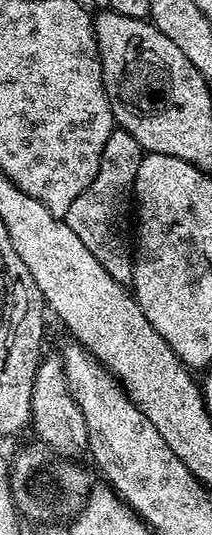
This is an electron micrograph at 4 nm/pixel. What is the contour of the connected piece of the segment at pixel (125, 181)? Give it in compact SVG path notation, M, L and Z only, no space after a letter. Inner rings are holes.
M116 128L105 140L105 148L101 152L101 164L97 168L97 176L93 176L93 184L69 204L69 212L65 221L77 236L81 236L81 244L97 256L97 264L113 276L113 280L120 284L130 283L133 276L133 246L127 243L127 213L133 210L133 195L137 168L141 168L141 160L145 151L129 132Z

